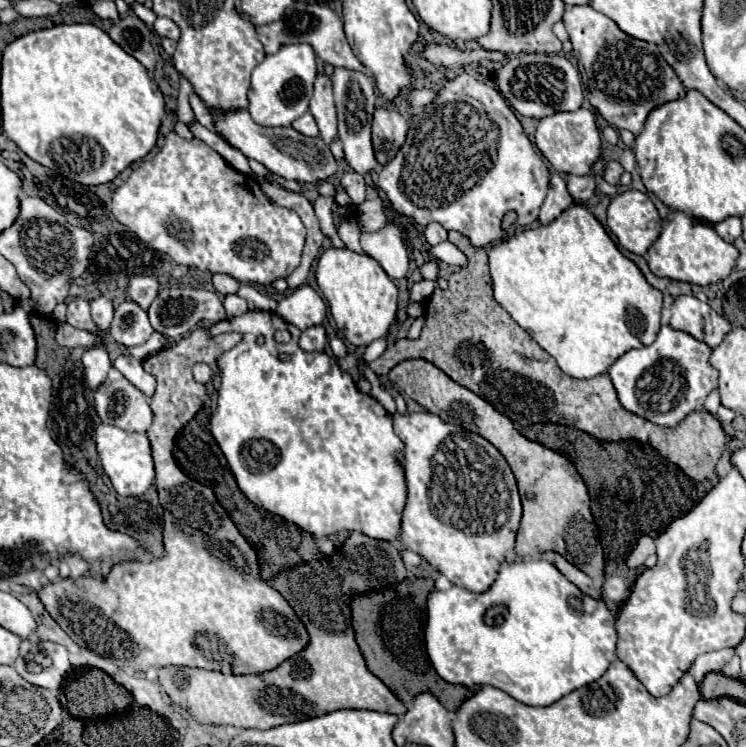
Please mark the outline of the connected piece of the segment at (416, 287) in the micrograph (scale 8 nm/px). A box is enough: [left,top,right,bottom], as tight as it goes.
[409,280,437,302]

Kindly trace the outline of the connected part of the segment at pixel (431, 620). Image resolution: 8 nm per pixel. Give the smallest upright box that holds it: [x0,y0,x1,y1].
[425,558,617,706]

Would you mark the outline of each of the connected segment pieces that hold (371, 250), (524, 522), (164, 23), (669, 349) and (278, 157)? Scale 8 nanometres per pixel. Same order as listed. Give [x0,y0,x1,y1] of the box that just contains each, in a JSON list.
[[361,224,409,278],[389,358,605,590],[153,18,181,40],[609,324,717,426],[211,108,337,184]]

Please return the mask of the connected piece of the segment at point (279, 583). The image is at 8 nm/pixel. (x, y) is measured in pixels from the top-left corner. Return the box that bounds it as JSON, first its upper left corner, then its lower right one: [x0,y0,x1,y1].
[159,532,405,730]

